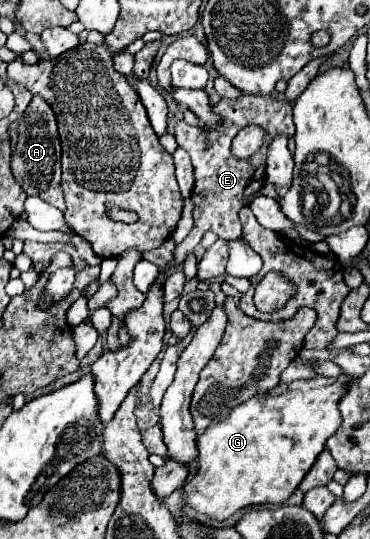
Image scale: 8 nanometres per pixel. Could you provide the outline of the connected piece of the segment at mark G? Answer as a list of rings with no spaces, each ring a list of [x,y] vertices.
[[[317,376],[315,380],[301,380],[293,384],[277,384],[271,394],[251,398],[249,402],[231,410],[229,418],[215,422],[197,438],[197,460],[193,462],[193,472],[187,476],[181,492],[187,506],[195,512],[205,514],[213,520],[227,520],[235,512],[255,506],[255,504],[273,504],[281,506],[289,500],[295,488],[301,484],[315,458],[325,450],[325,442],[341,426],[341,416],[337,402],[345,394],[347,382],[353,378],[325,378]]]

